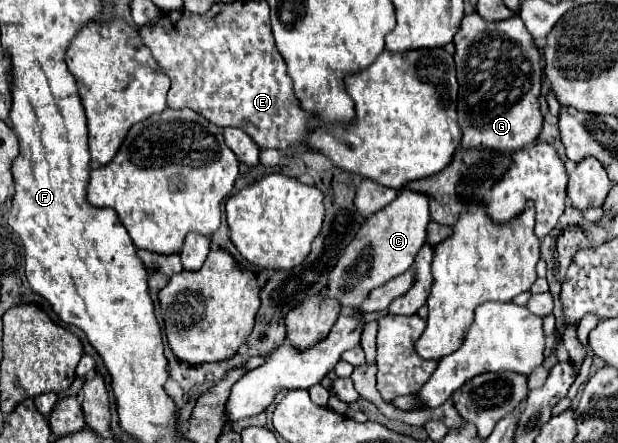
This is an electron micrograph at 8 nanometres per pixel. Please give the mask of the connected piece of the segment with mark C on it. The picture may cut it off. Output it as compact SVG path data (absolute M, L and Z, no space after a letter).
M403 189L397 195L397 199L391 205L387 205L387 209L381 209L379 213L365 219L355 239L347 245L345 253L339 257L335 269L331 271L325 297L337 299L341 303L341 309L361 307L373 289L385 285L389 279L405 273L413 265L419 249L425 243L427 225L429 225L427 195Z

